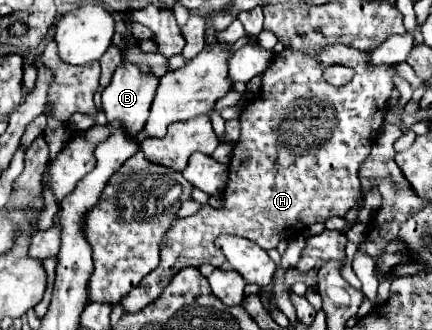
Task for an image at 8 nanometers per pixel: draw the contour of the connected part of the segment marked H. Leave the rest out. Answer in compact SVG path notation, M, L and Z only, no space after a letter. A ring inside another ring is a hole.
M328 47L320 55L322 63L339 63L356 70L354 81L344 87L334 87L322 79L322 63L310 59L308 55L296 51L278 53L268 69L262 73L262 93L242 107L240 123L242 133L238 143L234 145L230 159L228 183L224 189L224 207L214 209L204 205L200 213L184 219L174 219L174 227L170 235L166 235L166 243L162 243L162 259L160 265L142 279L142 283L126 295L120 305L124 313L138 313L150 303L154 303L166 283L192 263L192 267L200 267L210 263L214 267L222 267L224 255L214 247L214 239L222 233L232 233L256 241L262 249L276 247L282 239L290 239L296 233L304 231L308 225L326 221L328 217L344 217L348 209L352 209L360 201L360 179L358 169L364 159L370 155L370 145L380 131L386 115L386 101L390 97L392 85L392 69L388 65L368 67L368 55L360 55L360 51L348 47Z

